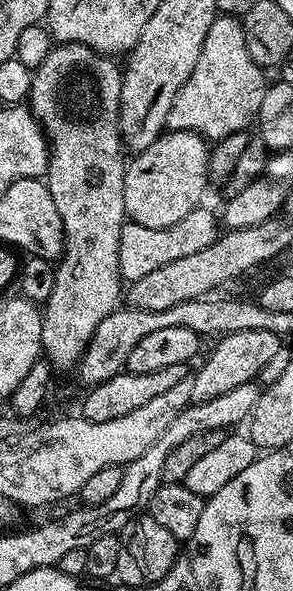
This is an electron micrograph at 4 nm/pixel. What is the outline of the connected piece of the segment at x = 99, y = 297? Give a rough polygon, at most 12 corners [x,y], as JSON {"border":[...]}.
{"border":[[54,45],[27,105],[49,139],[64,254],[54,371],[123,298],[120,65]]}

